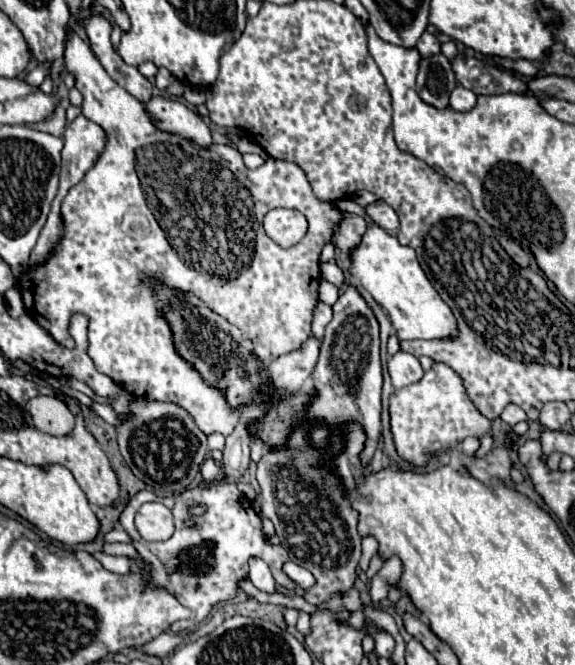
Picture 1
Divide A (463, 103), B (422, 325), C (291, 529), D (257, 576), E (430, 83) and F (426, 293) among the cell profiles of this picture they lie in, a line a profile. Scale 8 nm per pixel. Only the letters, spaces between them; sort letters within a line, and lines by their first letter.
A
B F
C
D
E

